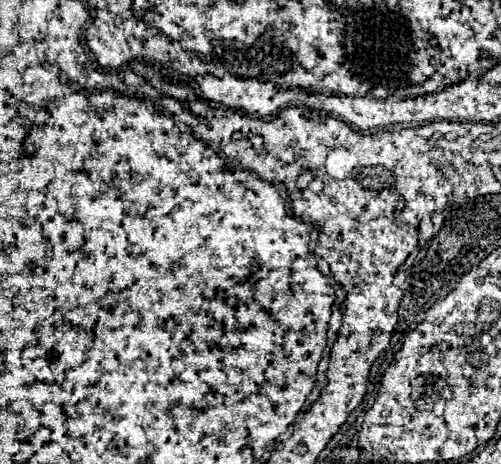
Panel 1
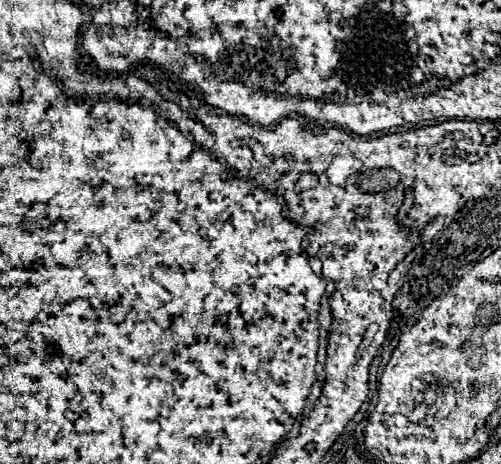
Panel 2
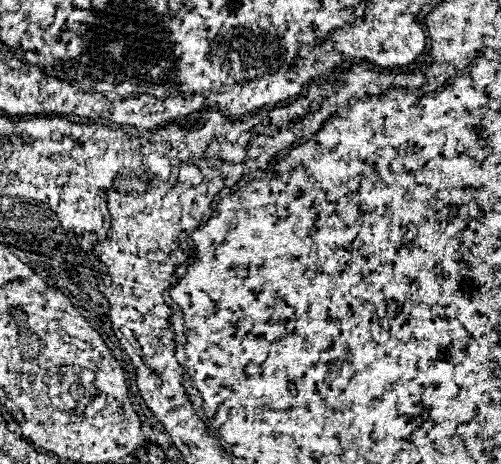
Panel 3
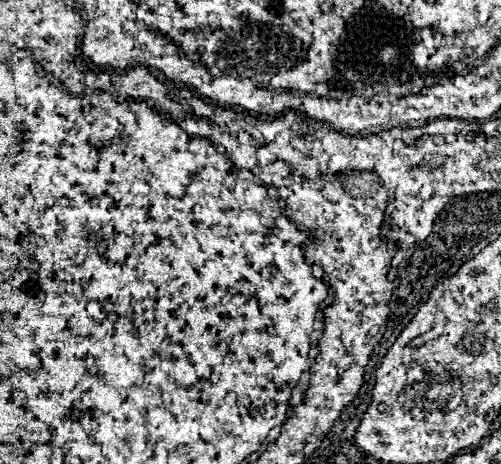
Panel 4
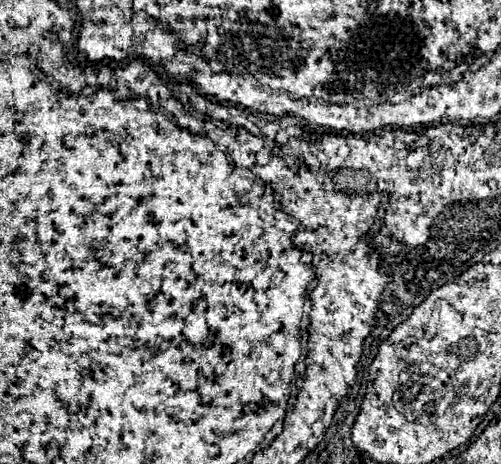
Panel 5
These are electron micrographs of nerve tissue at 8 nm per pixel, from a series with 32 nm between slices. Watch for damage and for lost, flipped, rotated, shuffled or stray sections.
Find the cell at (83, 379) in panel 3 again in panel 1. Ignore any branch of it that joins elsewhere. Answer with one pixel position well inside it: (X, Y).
(456, 374)

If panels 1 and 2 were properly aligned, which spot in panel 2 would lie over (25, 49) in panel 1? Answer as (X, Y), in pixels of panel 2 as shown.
(22, 52)

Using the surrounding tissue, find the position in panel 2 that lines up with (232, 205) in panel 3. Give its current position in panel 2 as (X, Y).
(266, 207)

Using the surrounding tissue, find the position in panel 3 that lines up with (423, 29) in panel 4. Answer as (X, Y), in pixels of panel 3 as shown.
(73, 21)

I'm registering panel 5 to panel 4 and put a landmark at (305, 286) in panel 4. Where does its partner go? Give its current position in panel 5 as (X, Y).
(295, 271)

